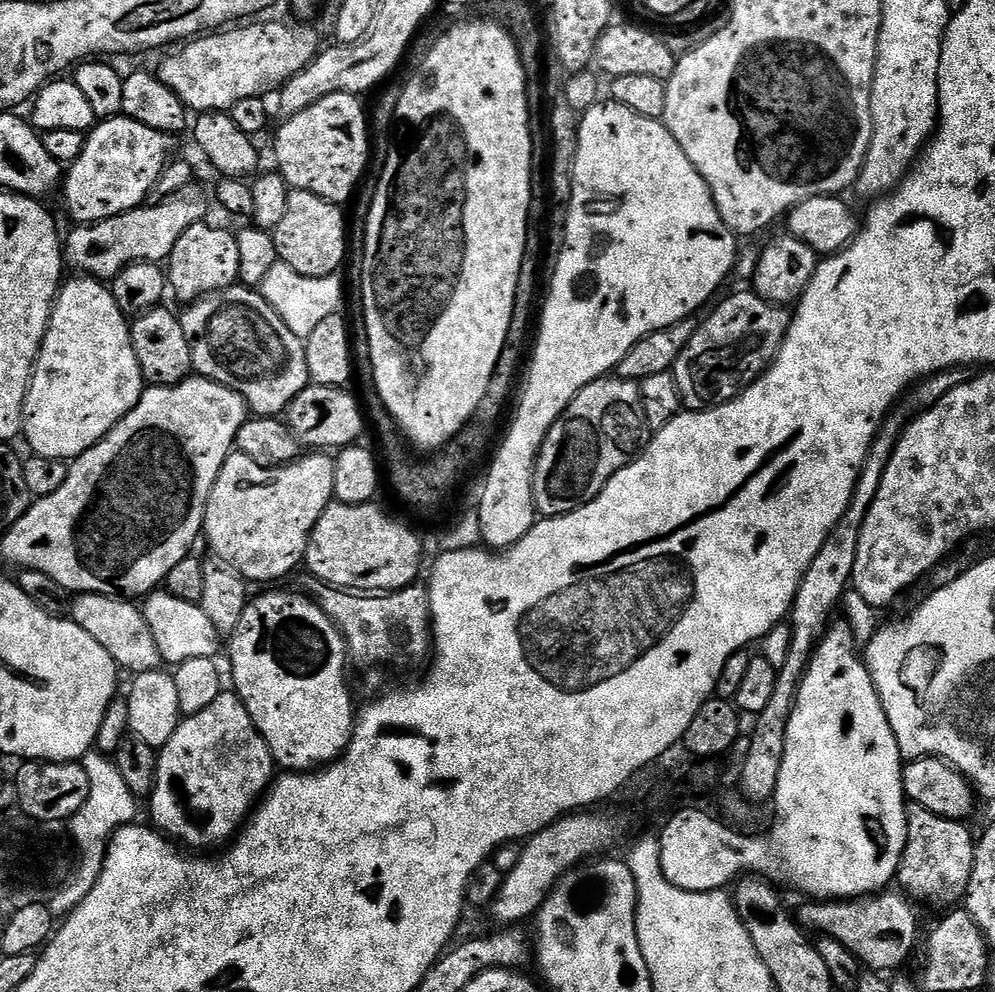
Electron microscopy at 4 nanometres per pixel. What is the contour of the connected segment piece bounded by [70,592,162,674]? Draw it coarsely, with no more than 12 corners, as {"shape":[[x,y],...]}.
{"shape":[[93,592],[71,600],[123,671],[155,672],[158,642],[133,601]]}

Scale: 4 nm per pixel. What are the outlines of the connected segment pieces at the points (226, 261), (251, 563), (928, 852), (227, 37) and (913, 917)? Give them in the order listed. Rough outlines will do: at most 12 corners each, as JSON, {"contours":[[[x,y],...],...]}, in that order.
{"contours":[[[191,224],[166,261],[171,291],[195,302],[240,279],[235,235]],[[233,451],[204,515],[245,580],[305,563],[335,459]],[[908,804],[898,884],[956,906],[976,865],[968,826]],[[312,22],[189,39],[158,67],[193,113],[267,97],[321,51]],[[885,890],[804,902],[798,923],[895,973],[920,936],[917,905]]]}

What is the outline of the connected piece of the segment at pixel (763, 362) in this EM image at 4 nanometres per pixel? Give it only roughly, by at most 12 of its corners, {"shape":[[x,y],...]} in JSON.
{"shape":[[726,297],[678,354],[685,409],[728,403],[776,361],[792,317]]}

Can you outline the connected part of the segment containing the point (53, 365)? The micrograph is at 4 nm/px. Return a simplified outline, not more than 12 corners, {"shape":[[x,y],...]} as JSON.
{"shape":[[63,281],[23,439],[69,462],[146,381],[107,283]]}

